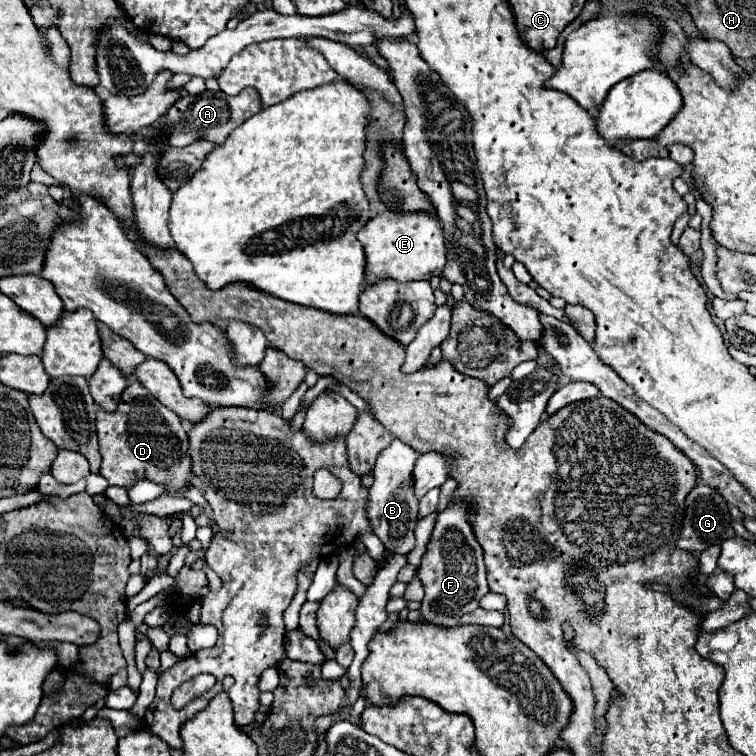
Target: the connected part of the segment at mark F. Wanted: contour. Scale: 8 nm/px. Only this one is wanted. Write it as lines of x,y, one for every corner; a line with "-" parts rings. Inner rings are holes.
456,500
454,504
450,502
446,510
442,510
436,518
434,532
426,544
426,552
418,568
418,578
426,588
426,596
422,600
422,622
456,626
460,616
476,610
482,596
490,592
486,582
484,550
476,540
470,516
472,504
466,504
466,500
464,504
462,500

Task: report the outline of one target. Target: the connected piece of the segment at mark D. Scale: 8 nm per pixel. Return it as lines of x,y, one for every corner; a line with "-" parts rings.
128,384
114,412
98,408
96,434
102,454
100,474
112,486
130,488
138,480
152,480
166,484
168,494
174,494
190,482
192,472
188,456
188,434
182,426
182,420
180,416
176,416
176,412
172,412
150,392
146,392
142,384

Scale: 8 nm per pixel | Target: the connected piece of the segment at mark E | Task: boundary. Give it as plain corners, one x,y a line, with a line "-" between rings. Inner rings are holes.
384,212
378,214
356,234
366,248
366,284
374,284
378,278
396,278
398,282
408,280
430,280
444,272
446,266
446,240
444,224
436,214
430,212

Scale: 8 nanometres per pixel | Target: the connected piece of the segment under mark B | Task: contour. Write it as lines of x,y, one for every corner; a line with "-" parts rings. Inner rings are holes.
394,438
388,448
384,448
374,466
374,484
368,496
368,516
376,536
384,542
388,554
406,554
416,546
414,528
418,522
418,498
414,496
414,462
420,454

